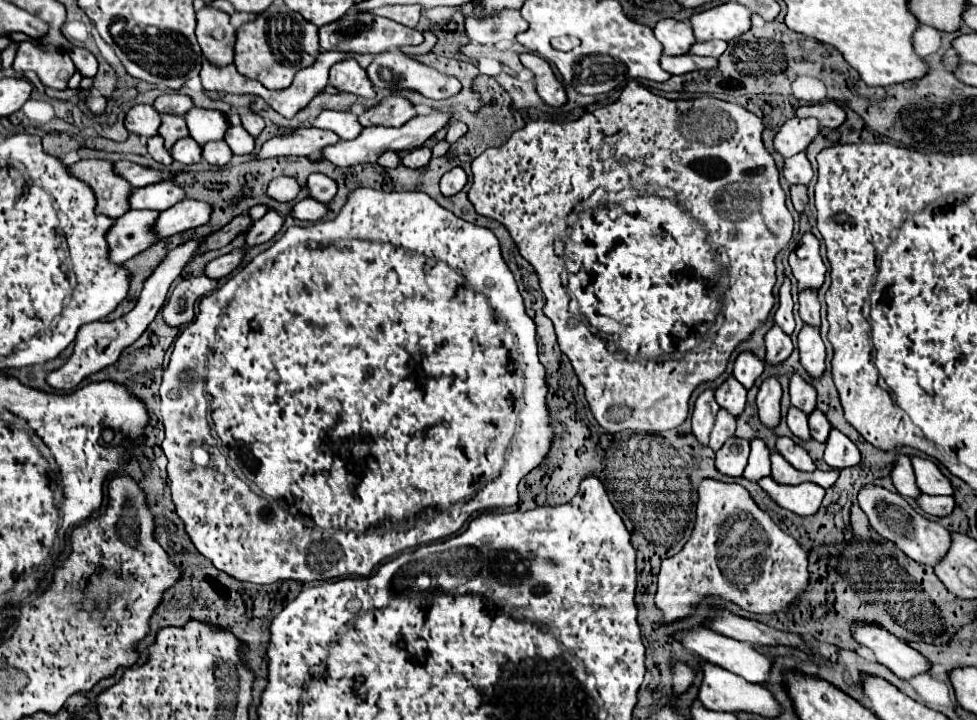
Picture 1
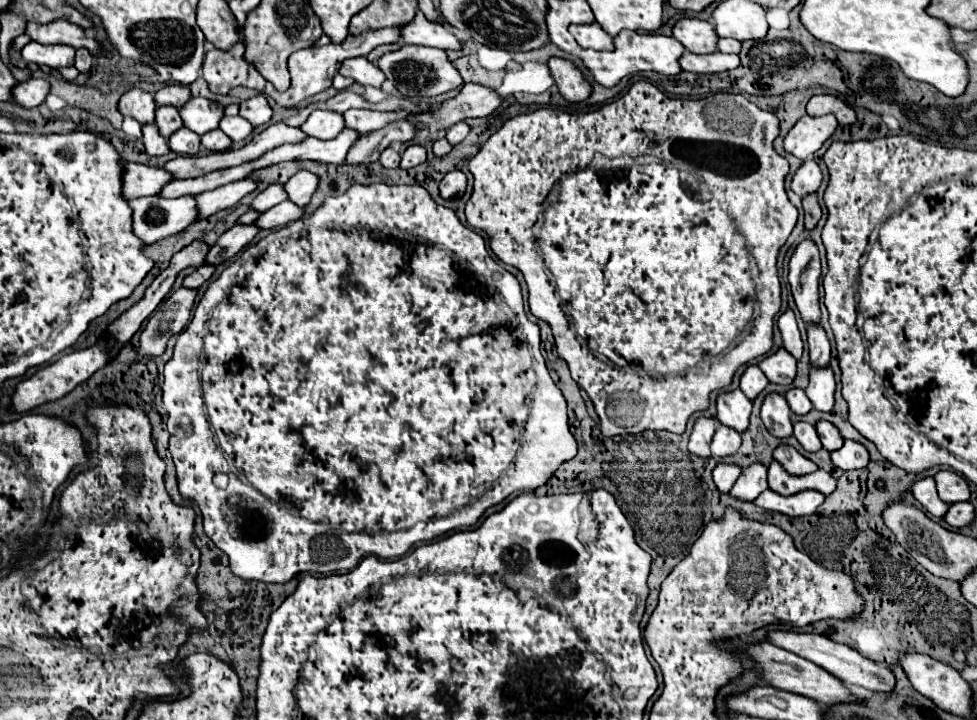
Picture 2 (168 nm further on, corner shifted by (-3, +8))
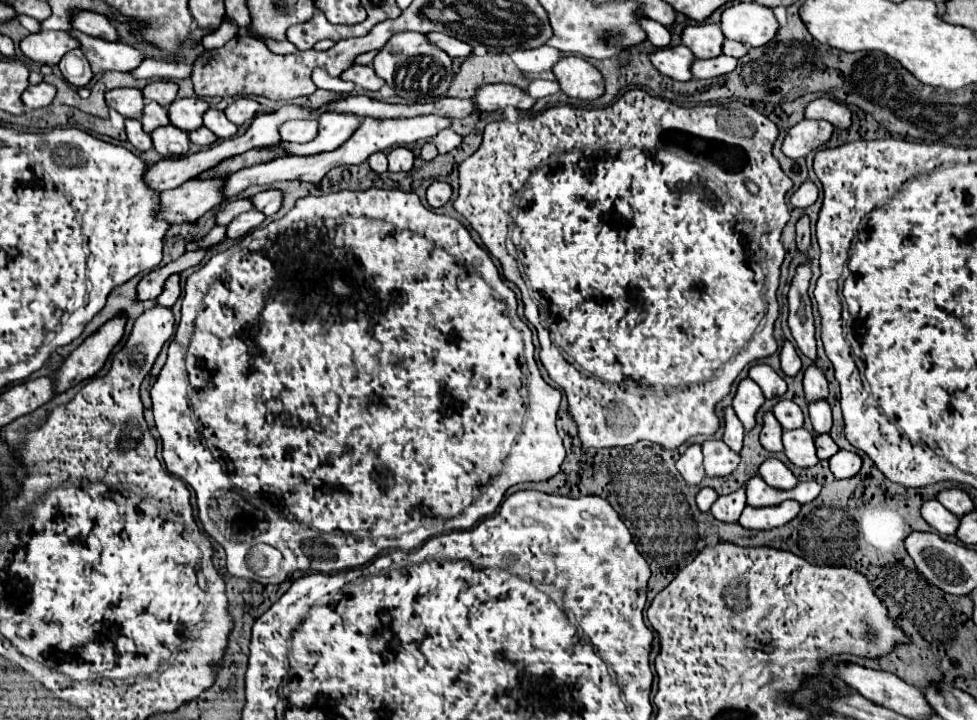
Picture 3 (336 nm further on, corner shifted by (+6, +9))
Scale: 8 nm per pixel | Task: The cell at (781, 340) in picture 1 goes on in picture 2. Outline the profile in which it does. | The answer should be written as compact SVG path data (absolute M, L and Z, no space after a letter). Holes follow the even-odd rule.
M780 348L776 354L760 362L760 370L766 374L768 382L790 386L796 378L796 360L784 348Z

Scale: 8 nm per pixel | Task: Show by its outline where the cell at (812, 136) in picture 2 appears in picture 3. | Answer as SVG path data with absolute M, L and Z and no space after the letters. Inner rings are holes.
M803 119L789 129L781 151L789 159L805 157L809 151L815 151L817 147L821 147L831 137L831 133L833 133L833 125L829 121Z

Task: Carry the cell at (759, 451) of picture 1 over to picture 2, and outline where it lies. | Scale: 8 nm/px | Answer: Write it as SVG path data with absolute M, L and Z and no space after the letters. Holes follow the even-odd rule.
M752 464L746 470L742 470L742 474L738 476L736 484L730 490L730 496L742 500L742 502L752 502L758 494L762 494L768 488L766 482L766 472L768 468L762 464Z

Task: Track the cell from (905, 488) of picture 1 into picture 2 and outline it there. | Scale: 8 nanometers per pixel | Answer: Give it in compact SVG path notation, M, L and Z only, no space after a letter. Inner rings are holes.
M922 478L922 480L918 480L918 482L912 486L912 494L914 494L914 498L916 498L932 516L944 518L944 514L948 512L948 504L938 498L934 478Z

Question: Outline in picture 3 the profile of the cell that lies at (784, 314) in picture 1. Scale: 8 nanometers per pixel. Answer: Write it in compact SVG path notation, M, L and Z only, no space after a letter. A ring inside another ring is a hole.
M787 339L783 341L783 347L781 347L779 357L781 357L781 369L783 369L787 375L791 375L791 377L797 375L797 371L801 369L801 359L799 359L795 347L793 347Z

